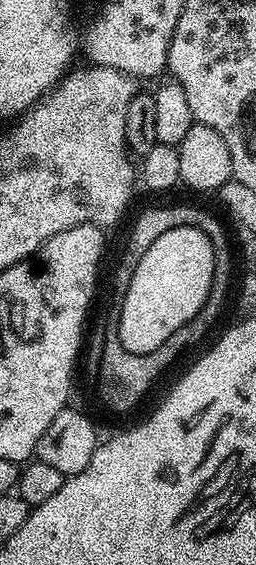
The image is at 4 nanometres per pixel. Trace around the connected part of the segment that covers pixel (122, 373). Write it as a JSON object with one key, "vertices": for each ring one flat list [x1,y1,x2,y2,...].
{"vertices":[[185,328,181,333,164,339,160,347,151,353,133,353,124,347,124,343,114,341,110,337,110,345,104,341,100,345,102,358,98,361,98,393,102,396,102,401,110,409,122,413,125,409,134,409,146,397,146,392,154,385,154,380,185,351,191,348,192,342,190,331]]}

